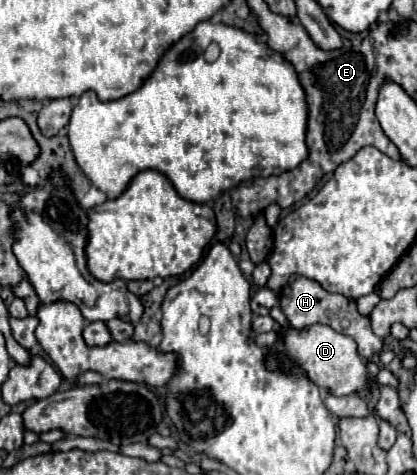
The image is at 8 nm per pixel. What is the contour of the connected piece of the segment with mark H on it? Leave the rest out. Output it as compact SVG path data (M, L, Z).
M297 277L293 283L289 283L287 287L283 287L283 291L279 293L279 299L281 299L281 311L285 313L285 317L287 317L287 321L289 321L291 327L305 329L305 327L317 325L317 323L329 325L335 331L353 337L357 341L357 349L359 349L361 357L369 359L371 355L381 353L383 339L377 337L371 331L369 317L365 317L365 315L361 315L357 311L357 305L355 305L353 299L349 299L345 295L339 295L339 293L329 293L317 281L307 279L307 277Z

